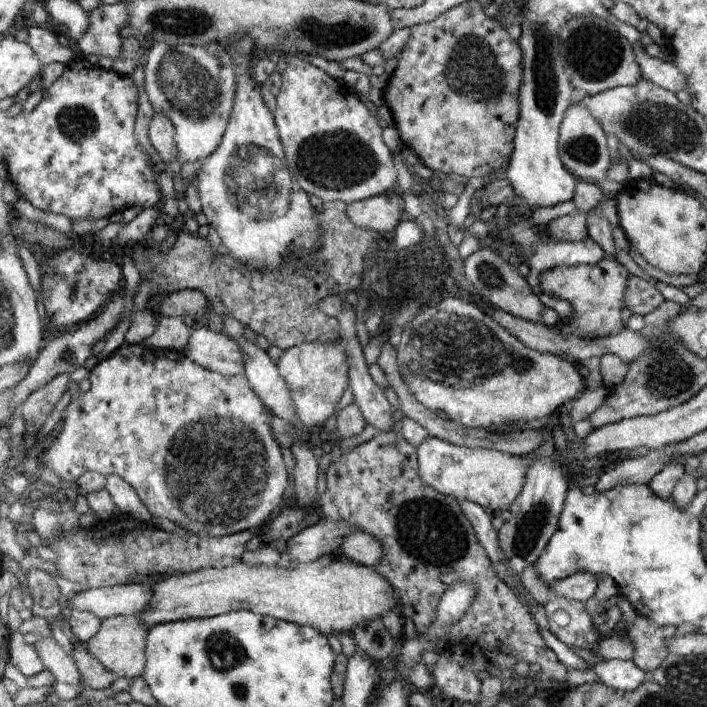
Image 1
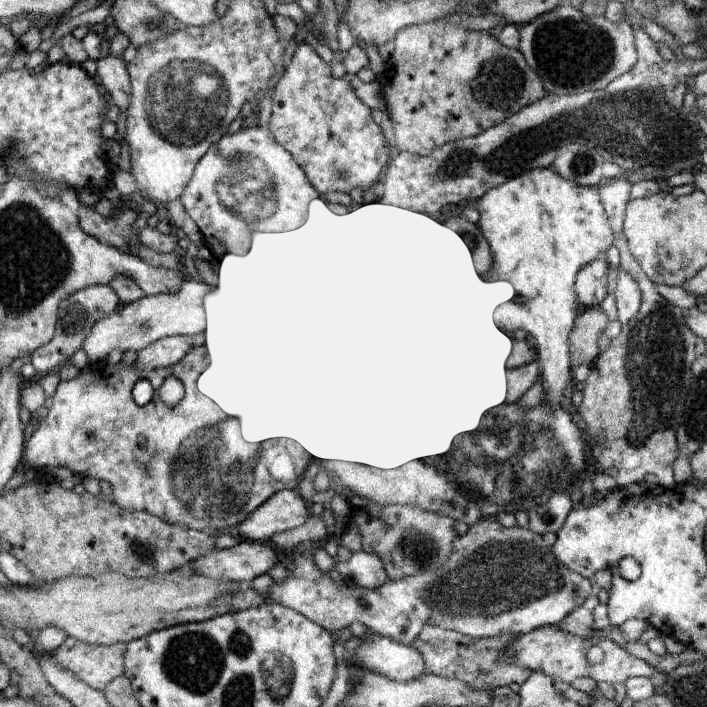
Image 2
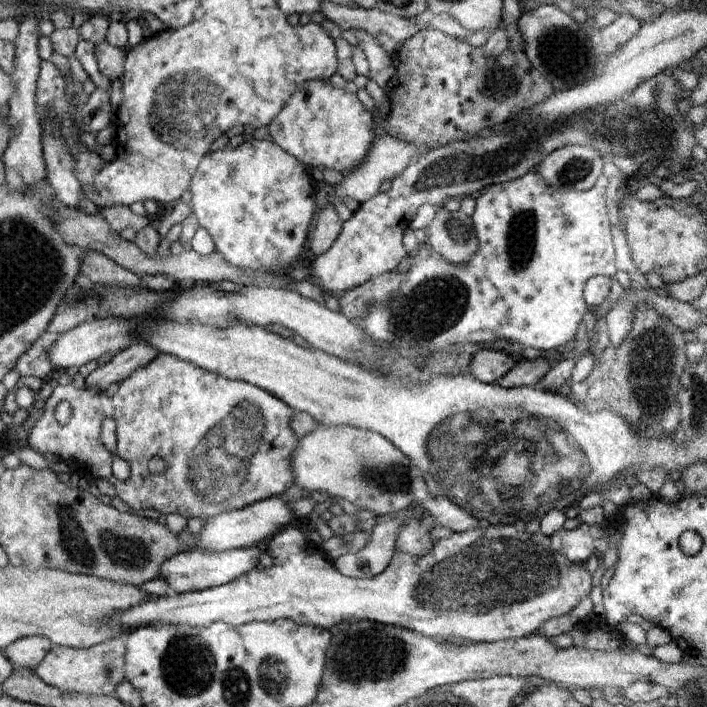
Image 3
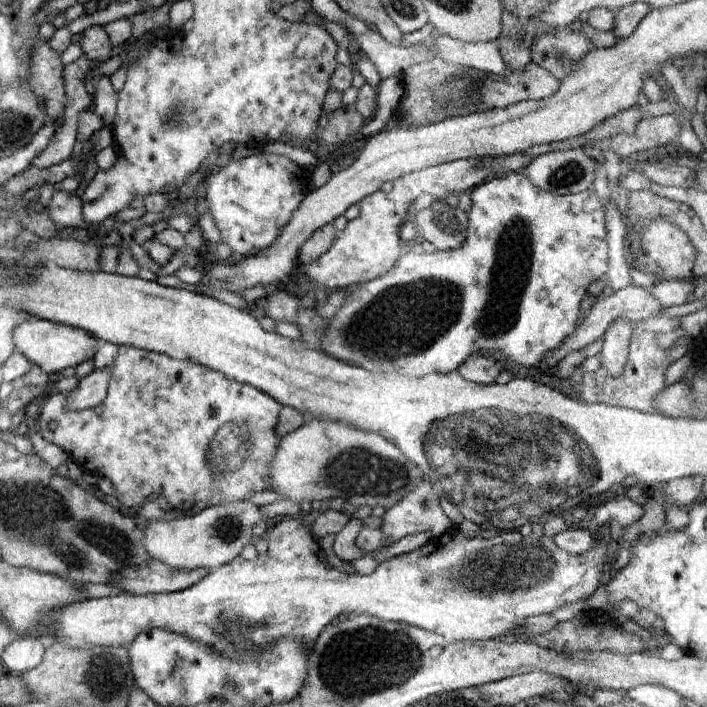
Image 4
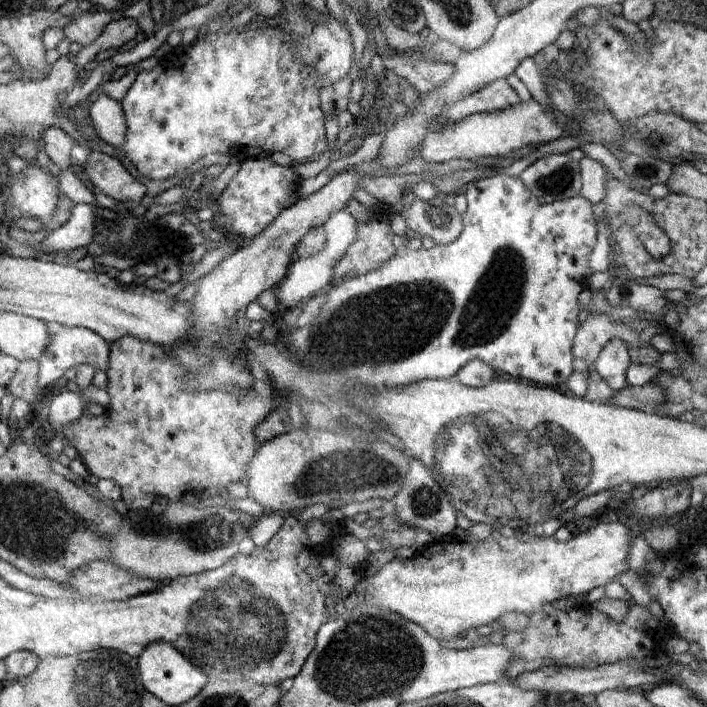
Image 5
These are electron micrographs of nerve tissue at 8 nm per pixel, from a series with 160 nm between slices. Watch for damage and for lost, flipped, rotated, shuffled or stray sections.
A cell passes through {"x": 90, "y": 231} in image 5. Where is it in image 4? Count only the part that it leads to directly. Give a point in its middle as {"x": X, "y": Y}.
{"x": 243, "y": 75}

